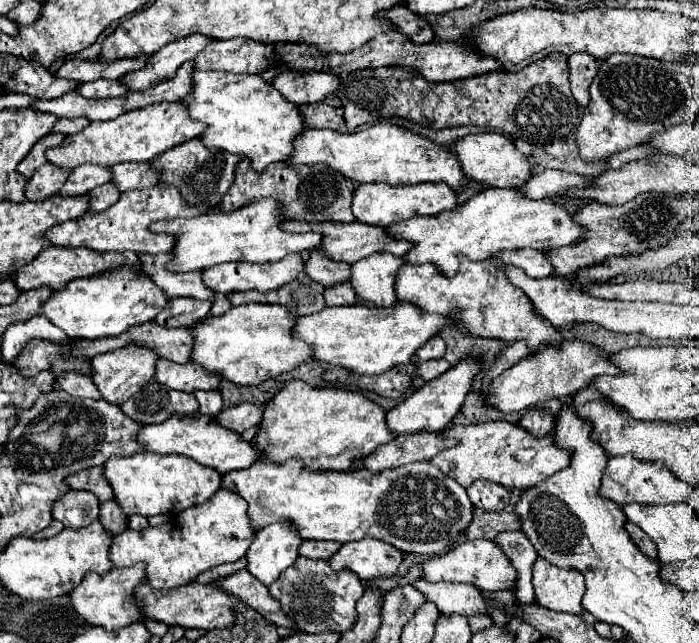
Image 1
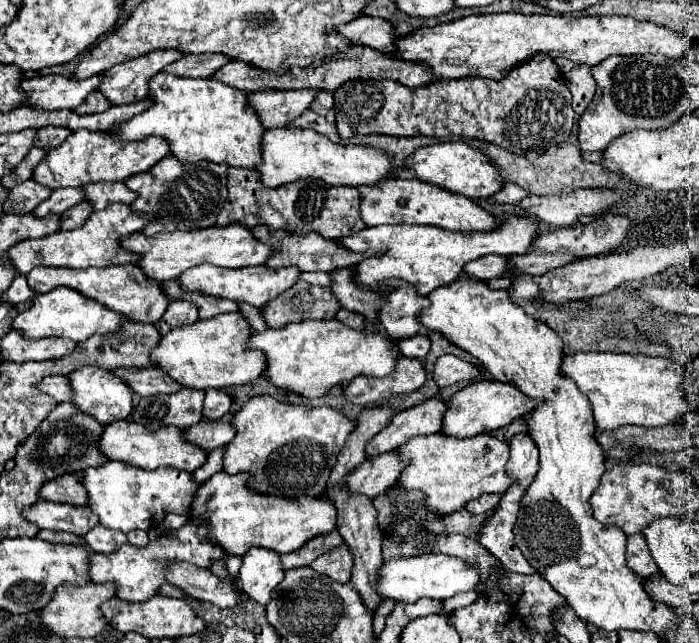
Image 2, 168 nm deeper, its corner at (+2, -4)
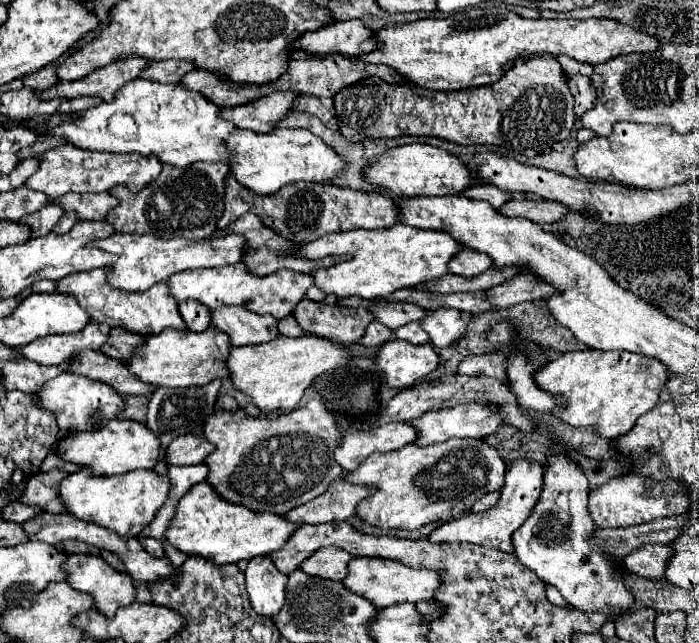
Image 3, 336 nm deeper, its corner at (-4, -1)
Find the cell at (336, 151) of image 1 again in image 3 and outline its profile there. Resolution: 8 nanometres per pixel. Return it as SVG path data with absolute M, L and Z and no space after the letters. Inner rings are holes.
M234 129L224 143L232 155L228 161L230 175L256 195L272 195L280 187L296 181L326 183L346 167L340 155L336 155L328 145L324 145L306 129L274 129L260 135L244 129Z

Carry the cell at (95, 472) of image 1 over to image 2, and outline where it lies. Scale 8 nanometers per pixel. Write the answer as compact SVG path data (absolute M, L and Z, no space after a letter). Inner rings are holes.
M64 474L52 482L46 482L40 490L44 500L52 502L66 502L66 504L86 504L88 494L82 486L82 474Z

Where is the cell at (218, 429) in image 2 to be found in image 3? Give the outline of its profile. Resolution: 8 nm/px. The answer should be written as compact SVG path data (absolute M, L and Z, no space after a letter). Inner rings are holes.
M198 435L176 437L166 449L168 465L198 465L212 451L212 445Z

